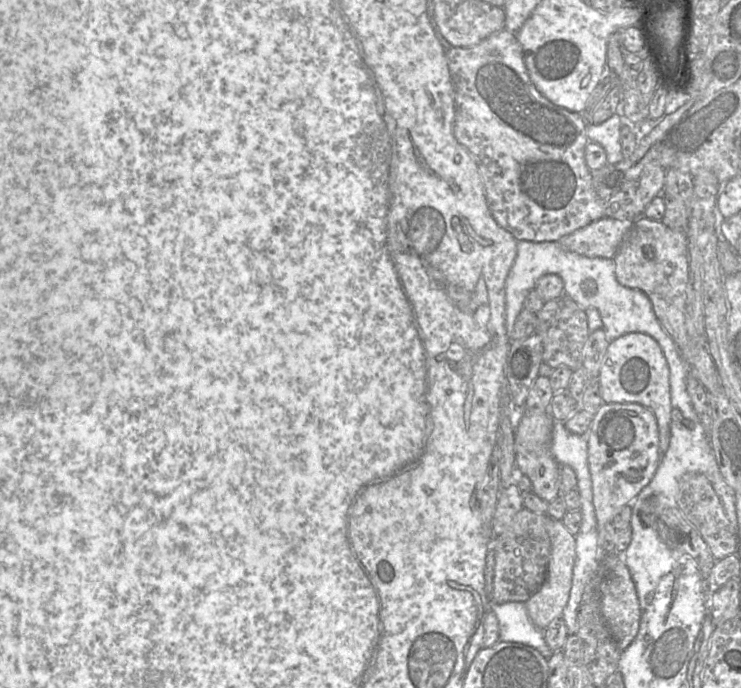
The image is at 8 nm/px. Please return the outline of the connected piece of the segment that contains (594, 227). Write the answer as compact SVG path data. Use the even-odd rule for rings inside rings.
M602 217L558 240L565 250L587 257L612 258L634 219Z

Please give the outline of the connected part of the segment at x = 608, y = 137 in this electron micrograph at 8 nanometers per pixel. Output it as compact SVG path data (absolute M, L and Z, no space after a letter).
M615 113L600 124L587 123L586 135L589 141L600 144L607 155L609 164L616 164L623 160L620 143L620 129L622 117Z

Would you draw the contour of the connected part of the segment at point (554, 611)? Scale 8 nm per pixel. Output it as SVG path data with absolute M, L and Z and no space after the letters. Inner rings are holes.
M548 516L546 530L551 540L551 555L547 577L540 589L525 602L530 620L542 630L545 630L555 619L562 616L570 595L576 557L575 536L570 533L562 521Z

